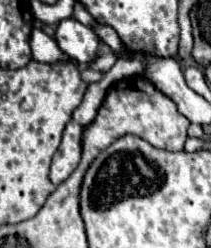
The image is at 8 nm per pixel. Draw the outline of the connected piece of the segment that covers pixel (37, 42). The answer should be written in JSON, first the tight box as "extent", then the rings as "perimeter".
{"extent":[30,29,78,65],"perimeter":[[[32,29],[30,35],[30,47],[32,47],[32,57],[40,63],[54,63],[54,61],[70,61],[74,65],[78,65],[78,61],[66,57],[66,53],[62,53],[62,49],[58,49],[56,41],[52,37],[48,37],[46,33],[42,33],[40,29]]]}

